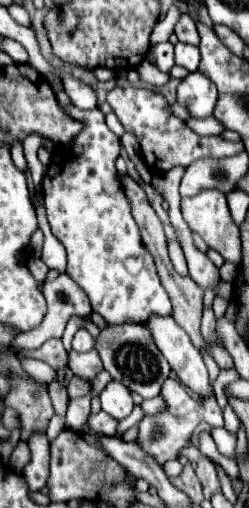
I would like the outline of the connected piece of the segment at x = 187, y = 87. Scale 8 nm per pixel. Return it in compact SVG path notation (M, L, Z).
M198 72L188 74L178 86L178 104L182 104L192 118L208 118L218 100L218 90Z

